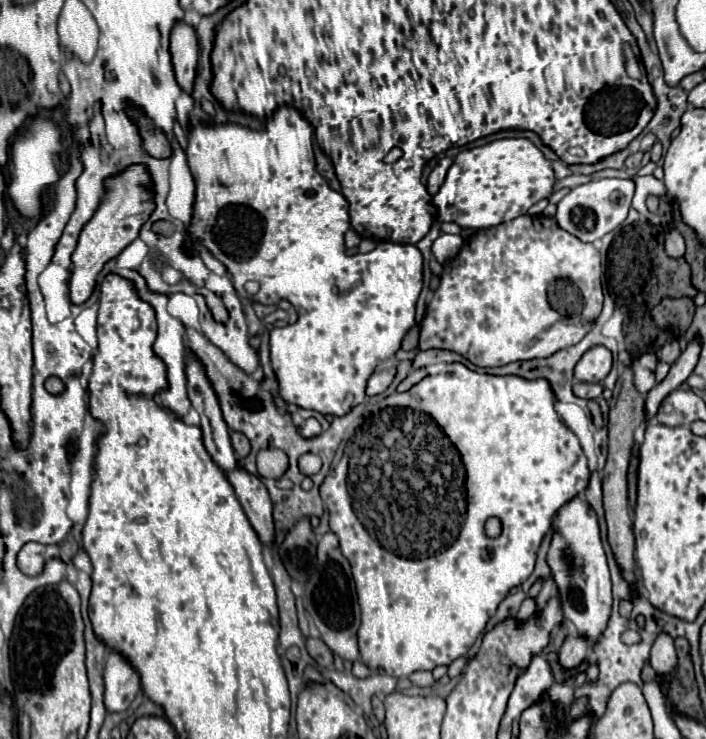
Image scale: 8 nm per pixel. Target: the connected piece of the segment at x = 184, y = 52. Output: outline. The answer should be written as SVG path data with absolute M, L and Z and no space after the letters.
M176 21L170 33L170 57L174 65L174 77L182 91L192 93L192 81L198 65L198 37L192 25Z

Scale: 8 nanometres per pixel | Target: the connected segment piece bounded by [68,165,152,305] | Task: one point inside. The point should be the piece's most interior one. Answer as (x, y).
(126, 205)

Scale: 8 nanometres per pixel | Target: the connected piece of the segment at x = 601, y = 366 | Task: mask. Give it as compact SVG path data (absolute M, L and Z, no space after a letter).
M590 347L578 361L578 365L574 367L574 377L578 381L586 381L586 383L600 383L612 367L612 353L602 347Z

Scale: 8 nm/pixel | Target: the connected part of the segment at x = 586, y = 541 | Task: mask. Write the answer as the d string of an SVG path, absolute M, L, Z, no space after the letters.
M576 495L556 511L550 531L552 543L546 555L546 563L552 571L554 585L558 589L560 609L564 617L576 625L578 633L584 633L588 639L598 641L598 635L608 623L608 613L612 609L612 593L596 511L590 507L588 501Z

